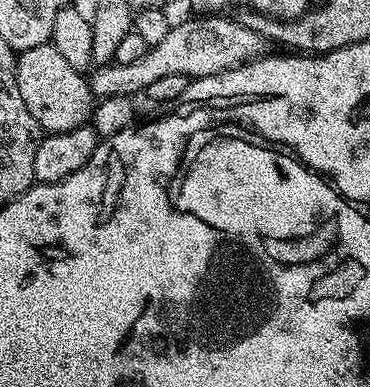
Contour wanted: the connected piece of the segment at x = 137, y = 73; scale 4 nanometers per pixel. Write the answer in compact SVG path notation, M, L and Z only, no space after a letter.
M229 16L191 17L195 18L187 18L184 22L176 21L171 31L161 40L161 44L149 46L145 56L133 60L133 64L114 61L96 65L89 74L92 95L96 99L142 95L149 84L162 80L165 76L185 76L191 80L213 76L243 66L255 58L262 58L268 49L267 39L257 36L257 32L245 28L238 20Z

